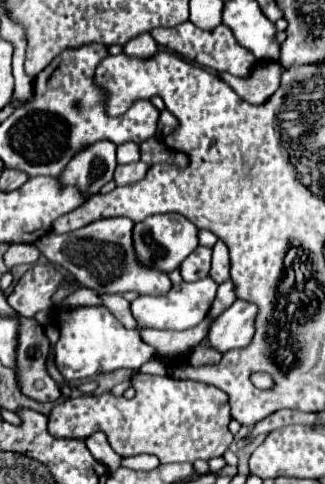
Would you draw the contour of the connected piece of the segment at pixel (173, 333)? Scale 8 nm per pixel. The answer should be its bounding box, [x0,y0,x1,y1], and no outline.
[140,316,210,364]

